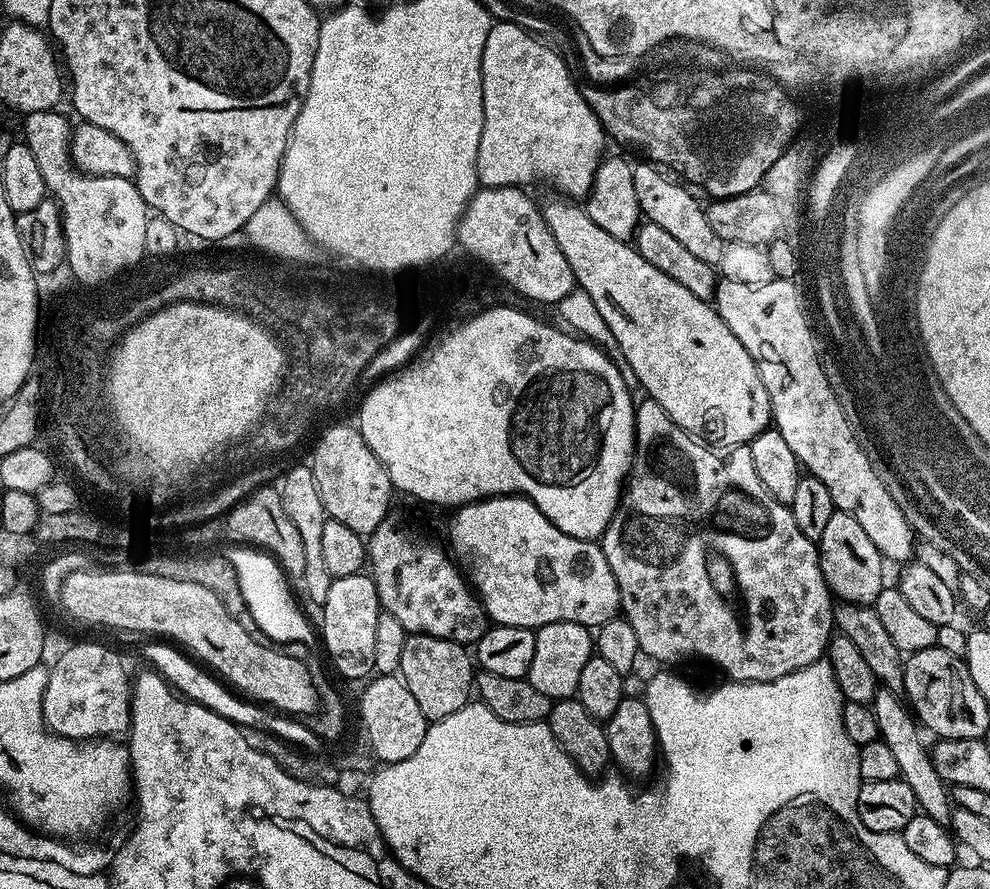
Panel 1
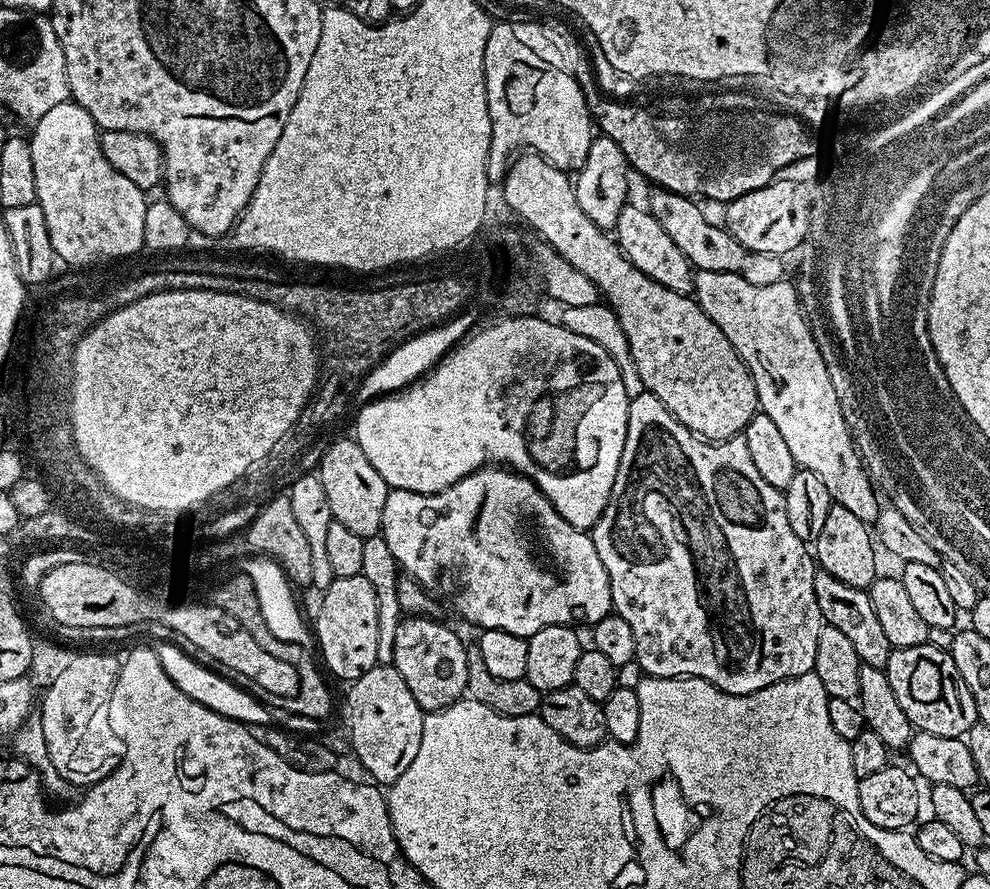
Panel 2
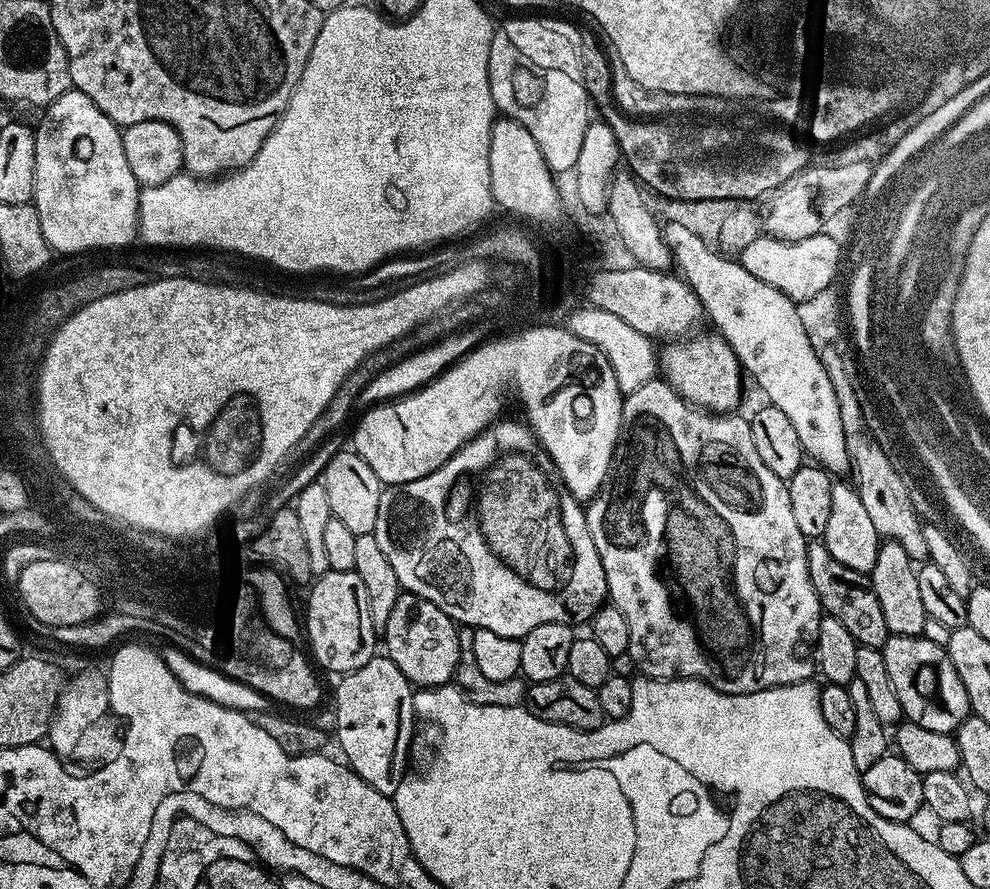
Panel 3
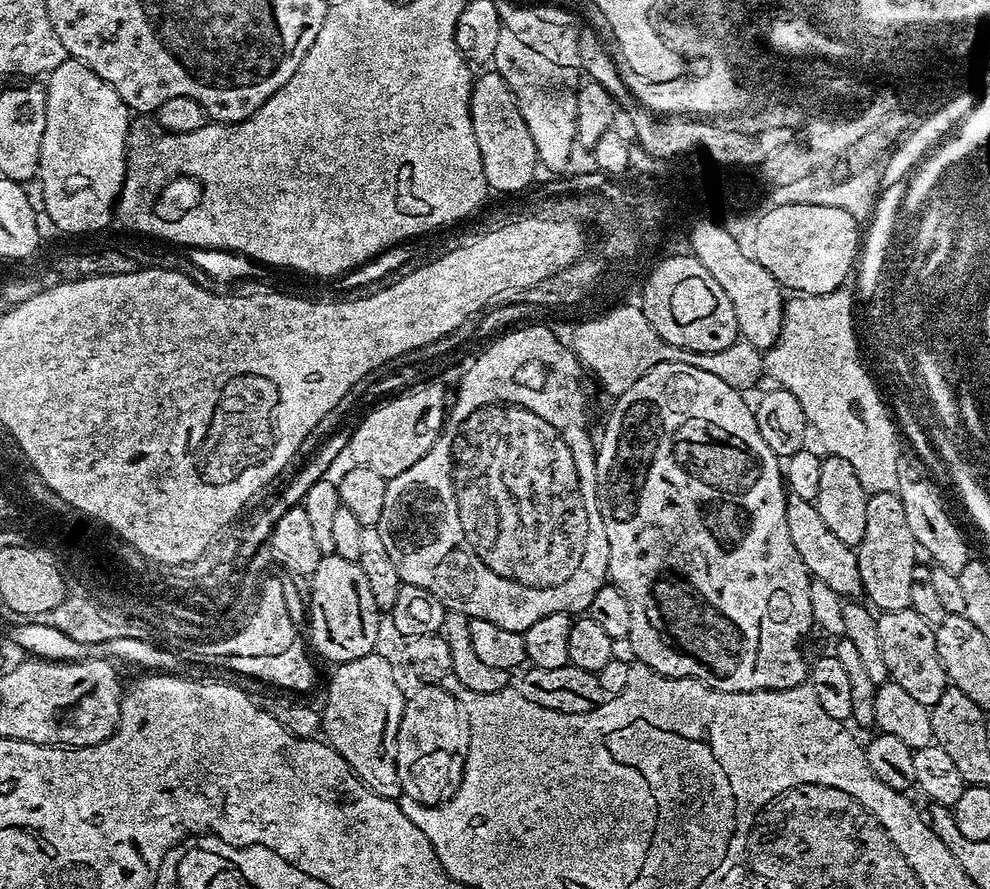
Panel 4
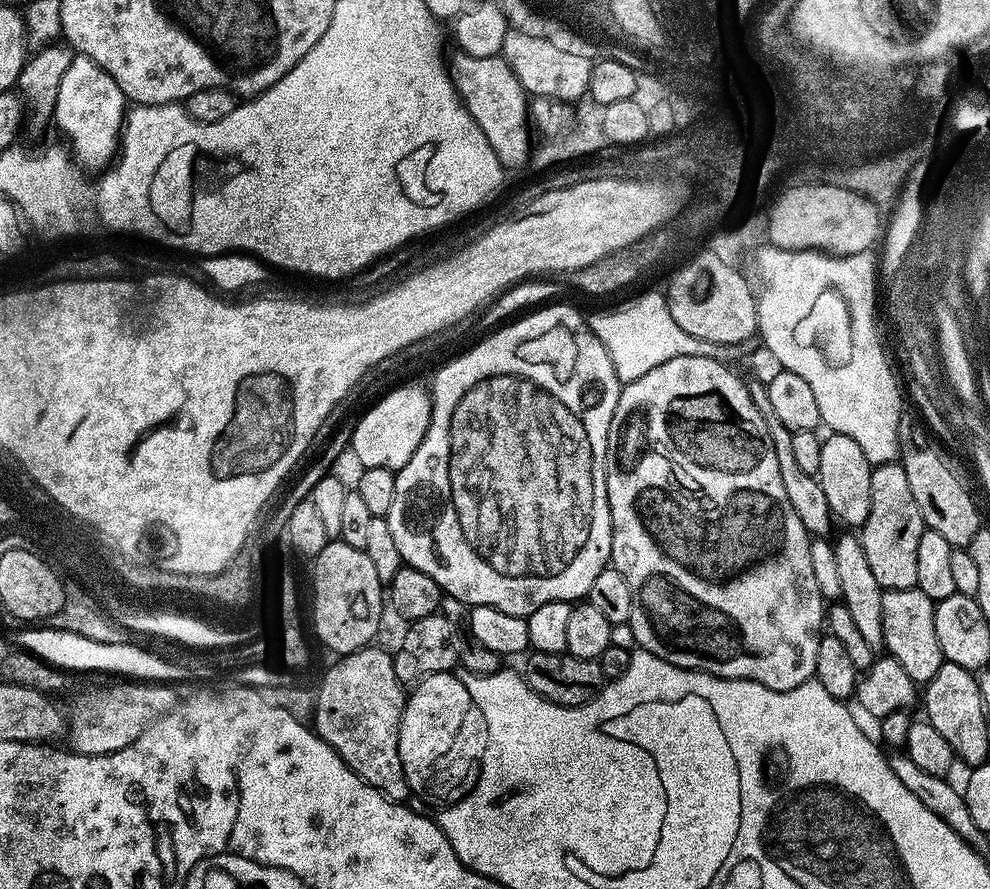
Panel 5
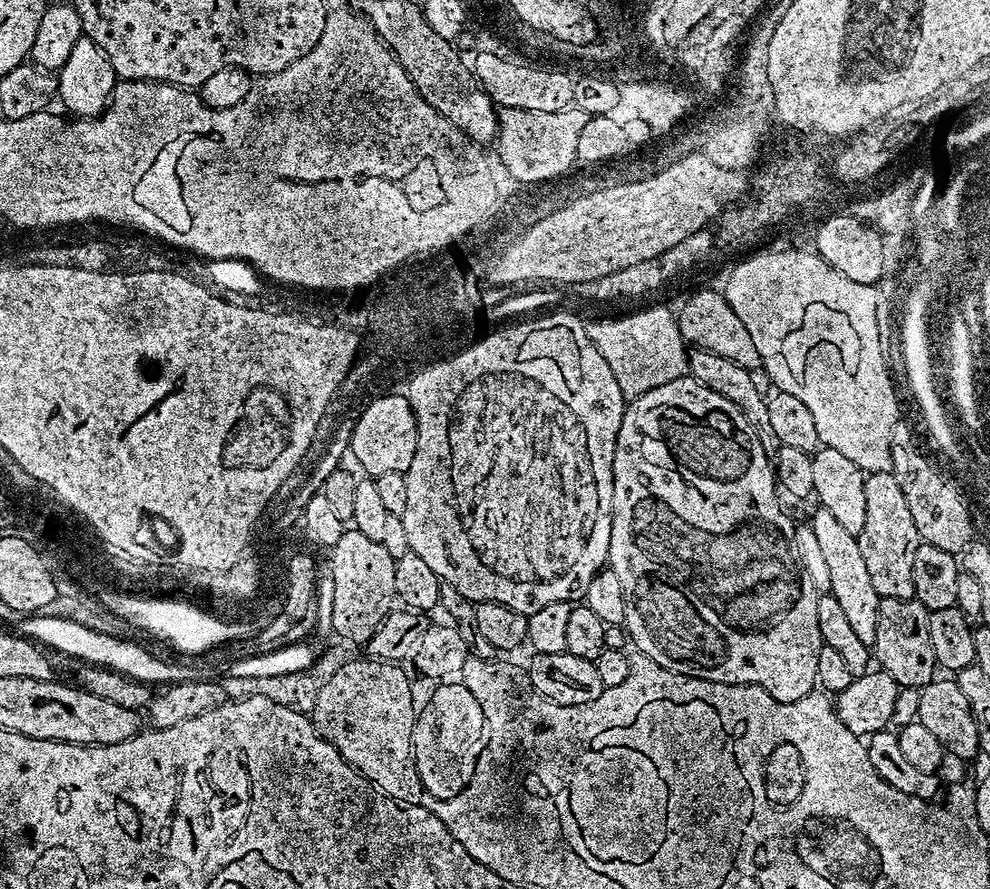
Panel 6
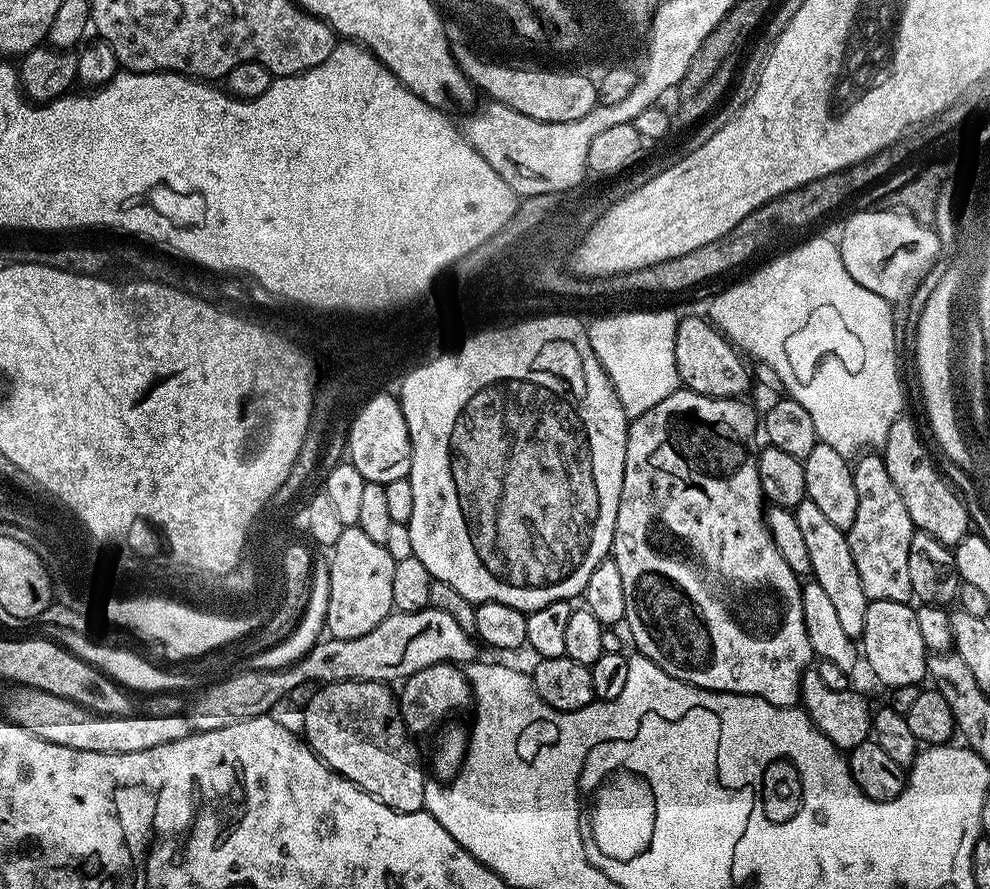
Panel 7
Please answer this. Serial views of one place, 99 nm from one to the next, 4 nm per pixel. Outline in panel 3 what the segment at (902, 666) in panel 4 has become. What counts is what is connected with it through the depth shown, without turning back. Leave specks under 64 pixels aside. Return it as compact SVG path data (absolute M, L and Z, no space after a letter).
M889 635L882 653L894 694L901 703L903 719L925 730L955 733L970 715L970 705L966 686L962 686L962 678L958 678L958 670L954 670L954 662L950 662L947 647L935 645L923 635Z

